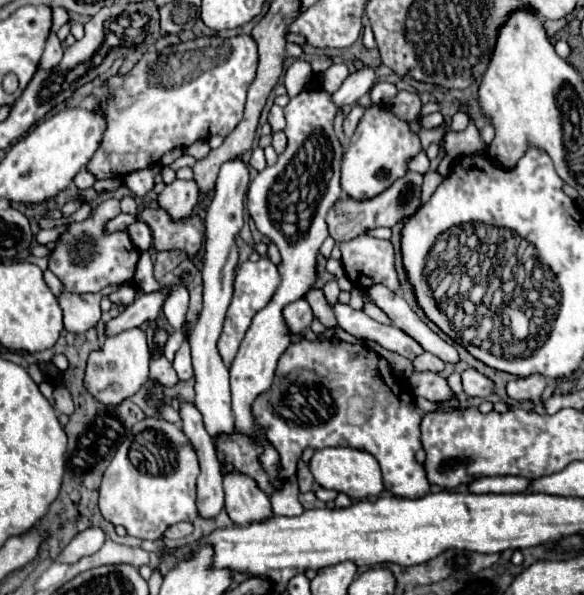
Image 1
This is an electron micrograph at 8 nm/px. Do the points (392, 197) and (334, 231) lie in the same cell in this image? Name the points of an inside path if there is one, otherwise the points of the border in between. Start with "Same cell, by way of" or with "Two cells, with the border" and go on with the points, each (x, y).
Same cell, by way of (365, 216)

